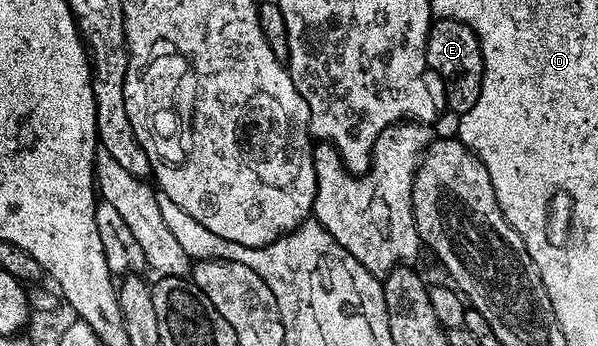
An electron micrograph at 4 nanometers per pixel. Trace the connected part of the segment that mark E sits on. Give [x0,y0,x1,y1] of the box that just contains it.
[427,19,483,116]

